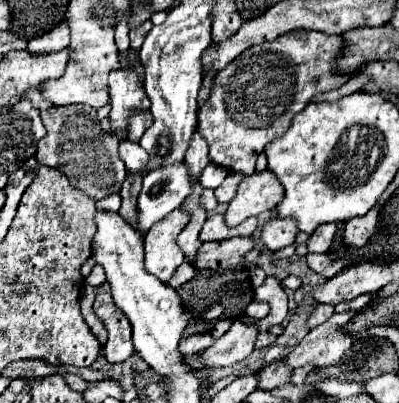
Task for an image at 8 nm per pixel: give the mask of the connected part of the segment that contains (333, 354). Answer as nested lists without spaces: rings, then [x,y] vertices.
[[[354,312],[334,314],[328,322],[312,328],[304,340],[284,356],[284,362],[290,368],[300,368],[304,364],[326,368],[338,364],[353,343],[353,339],[342,332],[342,324],[346,324],[352,316]]]

